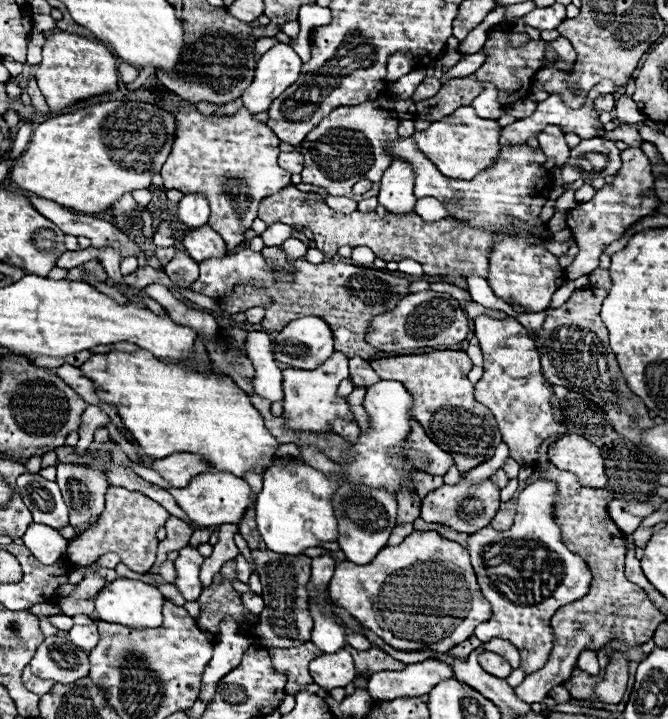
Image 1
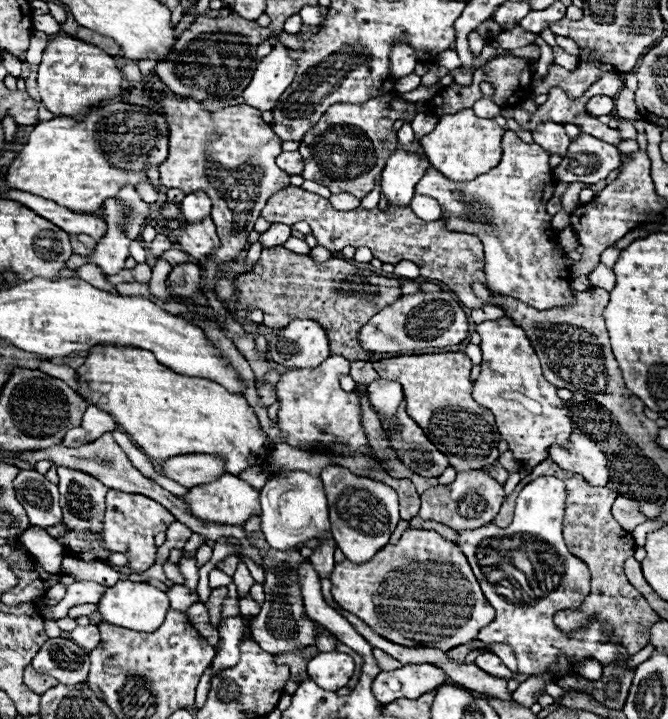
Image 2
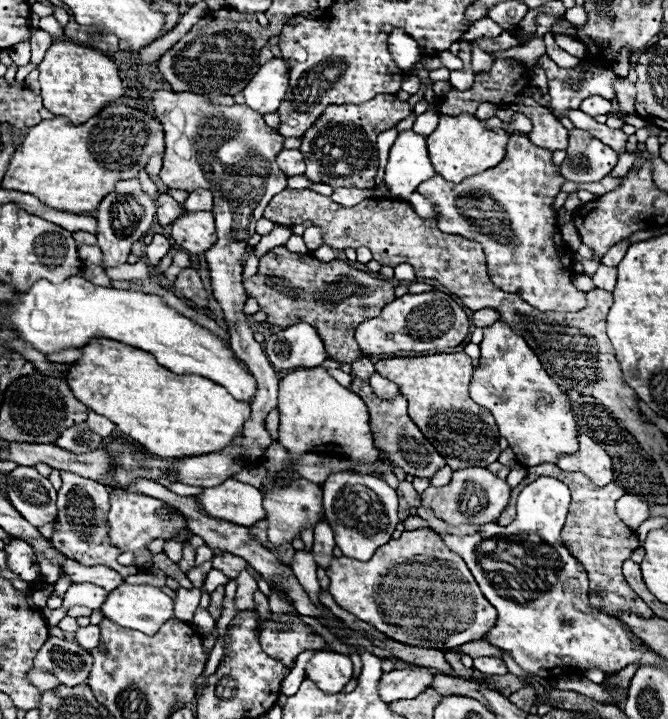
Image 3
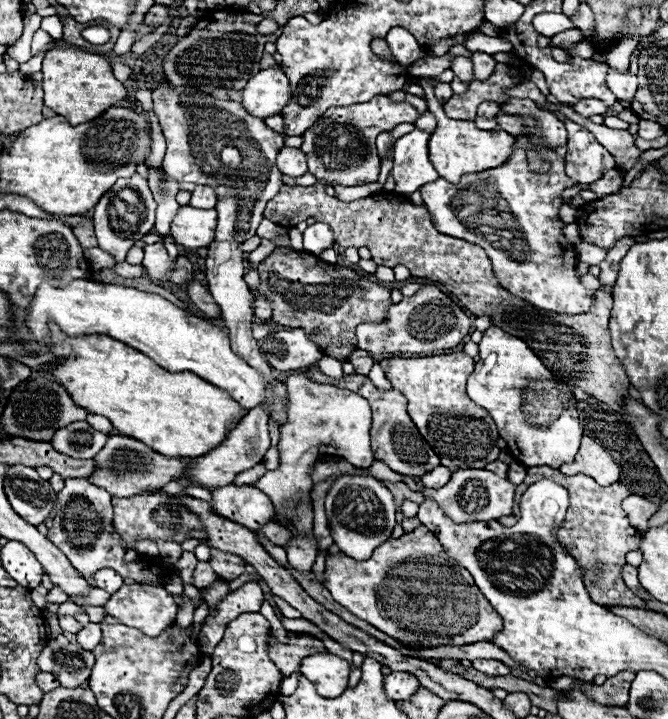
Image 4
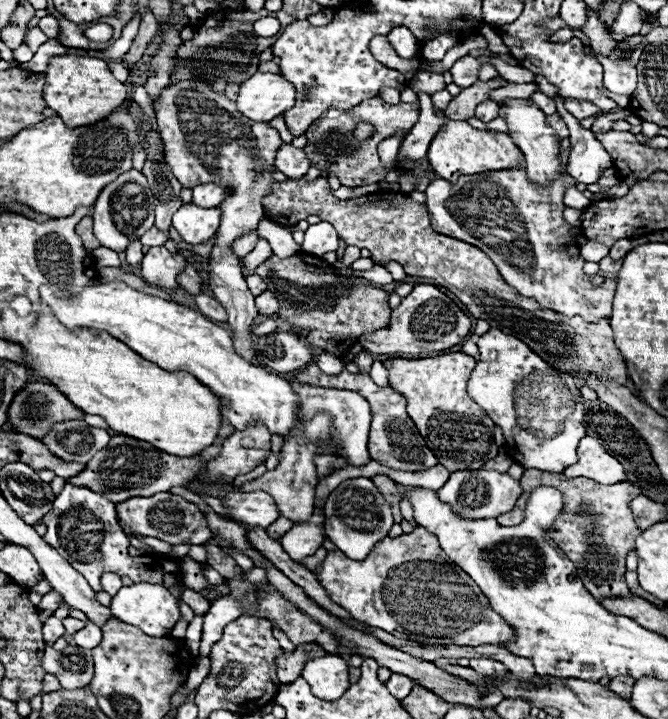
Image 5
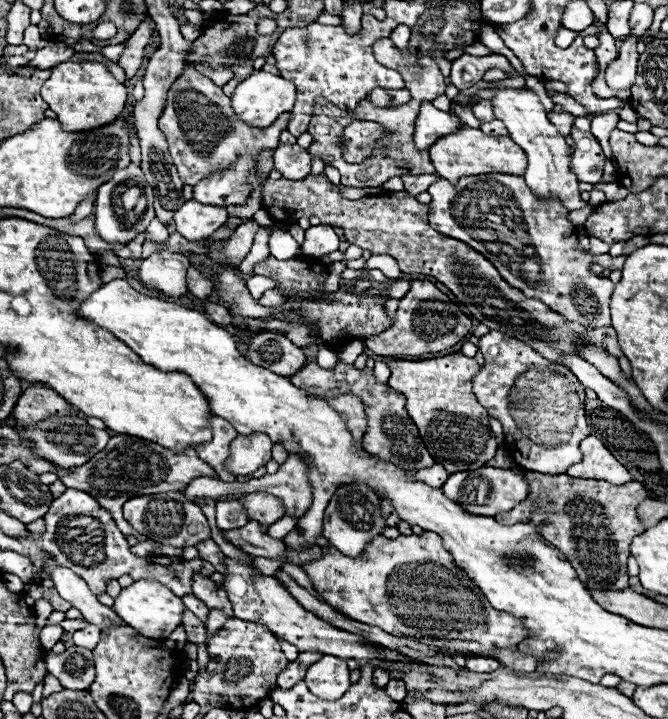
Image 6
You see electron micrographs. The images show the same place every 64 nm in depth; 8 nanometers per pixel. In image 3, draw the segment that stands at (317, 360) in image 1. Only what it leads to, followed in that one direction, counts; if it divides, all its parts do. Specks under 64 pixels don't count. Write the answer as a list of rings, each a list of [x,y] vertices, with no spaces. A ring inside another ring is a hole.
[[[298,322],[270,334],[264,342],[264,352],[278,370],[314,368],[328,358],[320,334],[306,322]]]

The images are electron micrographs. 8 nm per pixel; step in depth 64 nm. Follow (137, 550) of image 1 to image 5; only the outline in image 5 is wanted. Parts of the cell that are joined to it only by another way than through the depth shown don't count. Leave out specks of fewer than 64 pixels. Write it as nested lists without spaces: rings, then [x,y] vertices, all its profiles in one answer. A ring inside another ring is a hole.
[[[160,492],[154,496],[134,496],[116,504],[118,522],[122,528],[130,528],[140,536],[154,536],[168,544],[204,544],[212,538],[206,518],[196,504],[184,500],[182,496]]]

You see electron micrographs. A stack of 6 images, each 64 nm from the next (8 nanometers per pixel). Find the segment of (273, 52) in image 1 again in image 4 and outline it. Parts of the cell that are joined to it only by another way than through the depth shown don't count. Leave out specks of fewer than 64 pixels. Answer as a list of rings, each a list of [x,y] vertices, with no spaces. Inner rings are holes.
[[[282,66],[260,70],[242,90],[242,106],[252,116],[274,116],[280,114],[282,108],[290,100],[290,84]]]

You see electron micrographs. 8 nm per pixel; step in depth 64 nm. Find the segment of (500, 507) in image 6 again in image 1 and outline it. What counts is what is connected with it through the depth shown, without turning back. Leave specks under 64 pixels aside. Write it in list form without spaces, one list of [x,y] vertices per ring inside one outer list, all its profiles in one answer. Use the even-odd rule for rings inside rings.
[[[462,478],[460,484],[456,486],[442,486],[434,492],[430,492],[422,500],[422,518],[426,522],[440,522],[450,526],[456,532],[476,532],[484,526],[490,524],[490,520],[496,516],[500,508],[500,490],[494,488],[492,482],[482,482],[482,484],[470,484]]]

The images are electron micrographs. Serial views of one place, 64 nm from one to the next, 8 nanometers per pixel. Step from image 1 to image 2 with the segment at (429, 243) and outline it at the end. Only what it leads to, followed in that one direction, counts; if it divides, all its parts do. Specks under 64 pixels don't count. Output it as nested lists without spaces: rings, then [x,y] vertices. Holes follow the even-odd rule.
[[[286,186],[282,192],[276,192],[266,202],[262,214],[270,224],[296,224],[308,222],[318,246],[328,248],[332,254],[340,252],[344,246],[368,246],[374,258],[382,260],[384,264],[398,264],[402,260],[412,260],[420,266],[420,272],[428,280],[440,280],[448,284],[452,292],[460,296],[464,306],[480,308],[484,306],[472,292],[472,282],[484,282],[484,250],[482,240],[476,234],[466,232],[452,232],[446,230],[444,220],[424,222],[420,220],[410,208],[386,208],[386,210],[364,210],[356,208],[350,212],[340,212],[330,206],[330,202],[314,192],[306,192],[298,186]]]

